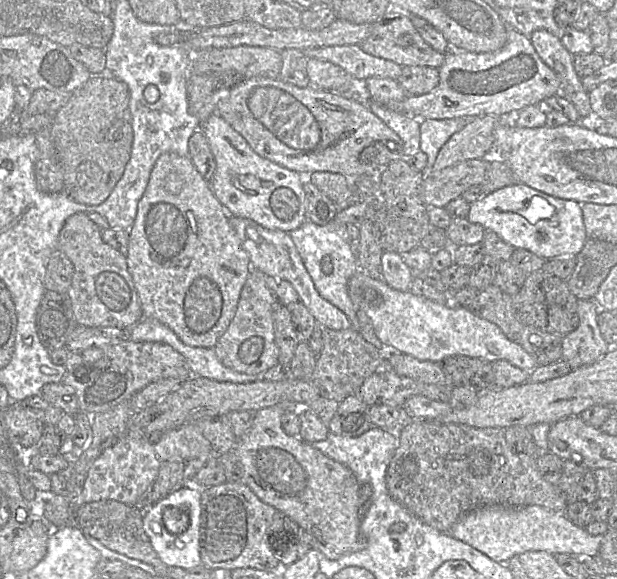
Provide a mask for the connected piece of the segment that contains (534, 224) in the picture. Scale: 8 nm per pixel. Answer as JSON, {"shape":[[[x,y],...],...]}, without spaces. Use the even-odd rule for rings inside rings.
{"shape":[[[520,182],[471,203],[467,219],[495,232],[515,249],[528,250],[545,260],[576,257],[588,238],[578,202],[553,197]]]}

